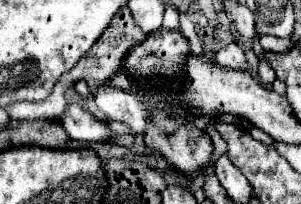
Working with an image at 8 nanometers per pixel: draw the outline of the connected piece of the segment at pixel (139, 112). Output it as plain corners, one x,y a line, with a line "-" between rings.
101,85
93,95
95,105
105,115
105,119
121,121
133,129
135,135
143,135
145,123
149,119
149,109
137,99
137,95
127,93
119,87

